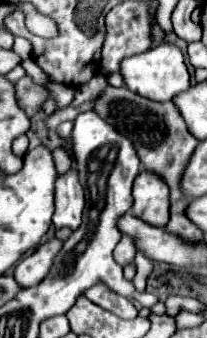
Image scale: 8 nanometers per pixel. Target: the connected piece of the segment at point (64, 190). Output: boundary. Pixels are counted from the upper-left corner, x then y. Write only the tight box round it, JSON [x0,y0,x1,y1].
[54,169,84,231]

